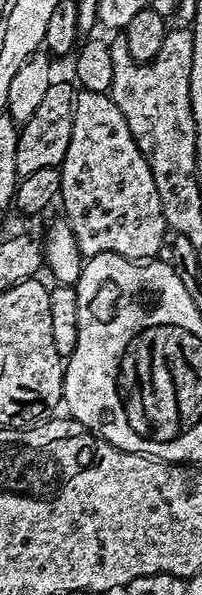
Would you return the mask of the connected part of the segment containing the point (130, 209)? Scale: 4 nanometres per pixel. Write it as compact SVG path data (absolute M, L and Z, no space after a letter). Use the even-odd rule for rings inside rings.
M77 89L76 103L74 104L74 132L70 132L70 148L66 148L64 163L58 167L60 171L60 197L59 205L64 205L63 217L66 219L68 226L72 229L72 235L76 241L76 246L85 259L93 258L99 254L117 254L123 258L133 260L152 260L157 257L156 254L160 249L165 249L166 227L164 225L164 213L162 212L162 200L158 200L158 188L154 188L154 176L150 172L150 164L142 156L138 144L134 144L134 136L130 136L130 124L126 124L126 116L118 112L118 104L108 94L99 94L89 90Z

